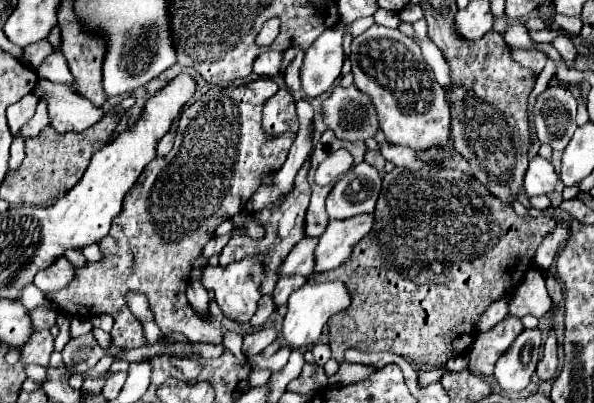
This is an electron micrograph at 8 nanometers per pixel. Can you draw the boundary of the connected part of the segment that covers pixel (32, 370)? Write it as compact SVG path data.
M35 363L25 365L25 373L27 373L27 377L33 379L37 385L41 385L41 381L45 379L45 369L39 367L39 365L35 365Z

